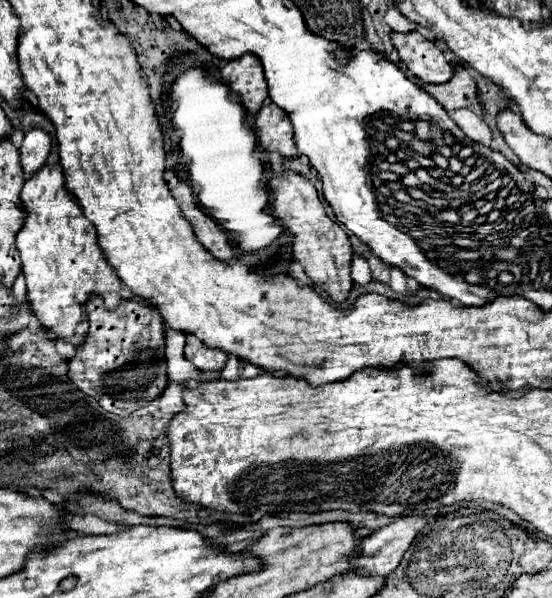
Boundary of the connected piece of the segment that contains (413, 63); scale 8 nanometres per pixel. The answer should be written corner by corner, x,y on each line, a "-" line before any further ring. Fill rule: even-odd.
391,34
391,42
399,52
401,62
407,70
427,84
443,84
453,76
453,66
445,60
443,52
437,48
433,40
427,40
423,34

